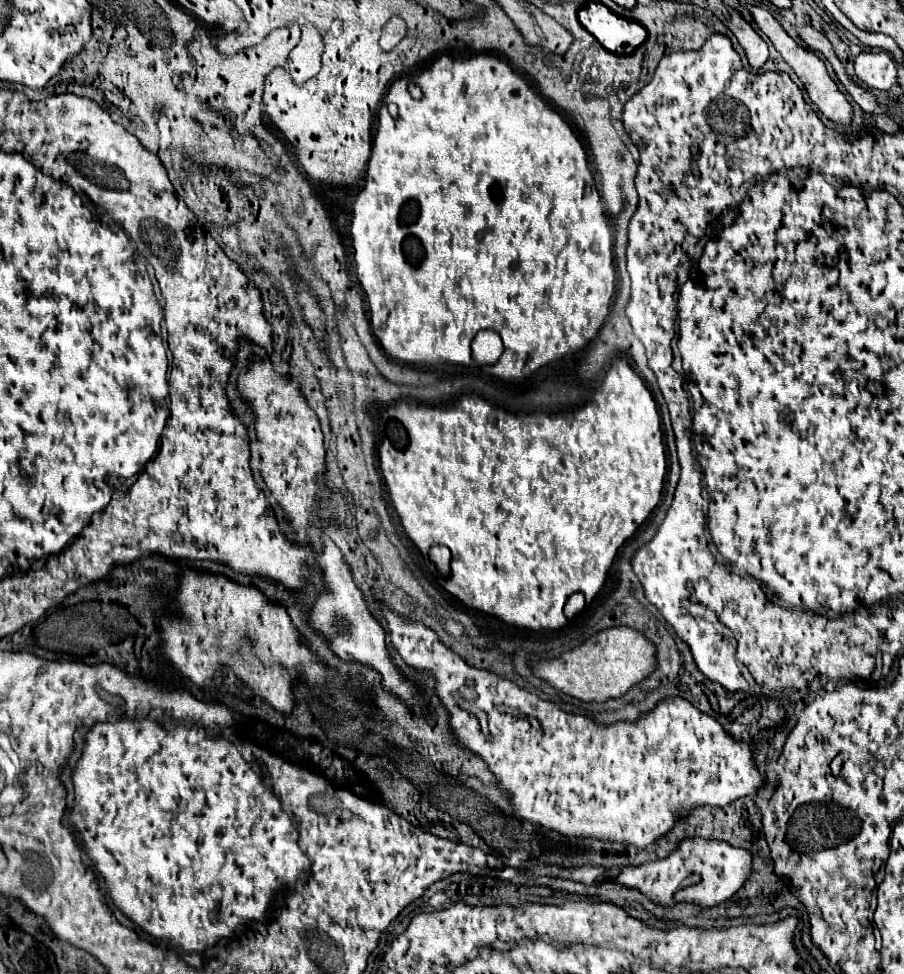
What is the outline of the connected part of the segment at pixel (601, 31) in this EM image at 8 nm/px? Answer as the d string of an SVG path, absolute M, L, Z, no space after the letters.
M603 3L583 5L579 21L607 51L617 55L633 53L647 39L647 29L641 23L615 15Z

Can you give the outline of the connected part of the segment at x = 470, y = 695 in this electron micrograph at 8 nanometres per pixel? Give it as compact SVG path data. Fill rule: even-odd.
M381 604L381 611L397 653L409 667L425 671L435 679L435 693L449 711L451 737L465 749L471 749L471 753L475 753L491 769L497 779L497 789L509 797L513 815L533 827L555 831L565 839L597 839L603 843L621 843L647 849L667 837L675 823L689 817L689 809L693 805L713 805L725 809L741 797L757 795L757 791L767 783L765 771L757 765L755 749L749 743L731 737L717 719L701 713L681 697L661 699L651 711L639 715L635 721L603 725L591 717L567 713L491 671L467 665L463 657L441 643L433 629L391 611L387 605ZM545 721L549 721L549 735L544 735Z

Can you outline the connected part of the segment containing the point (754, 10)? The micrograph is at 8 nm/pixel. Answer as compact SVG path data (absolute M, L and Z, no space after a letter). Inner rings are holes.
M749 7L749 9L751 9L751 15L753 15L753 23L757 23L757 27L771 39L771 43L775 45L775 49L779 51L779 55L793 67L793 71L797 73L797 77L799 77L801 83L805 85L805 91L807 91L809 99L819 107L819 111L821 111L825 117L829 117L831 121L847 125L847 123L851 121L851 105L847 103L847 99L845 99L845 95L839 91L839 87L833 83L833 79L829 77L829 73L827 73L827 69L825 69L825 63L823 63L811 49L807 49L807 47L801 45L797 39L793 39L769 11L765 11L765 9L761 9L761 7Z

